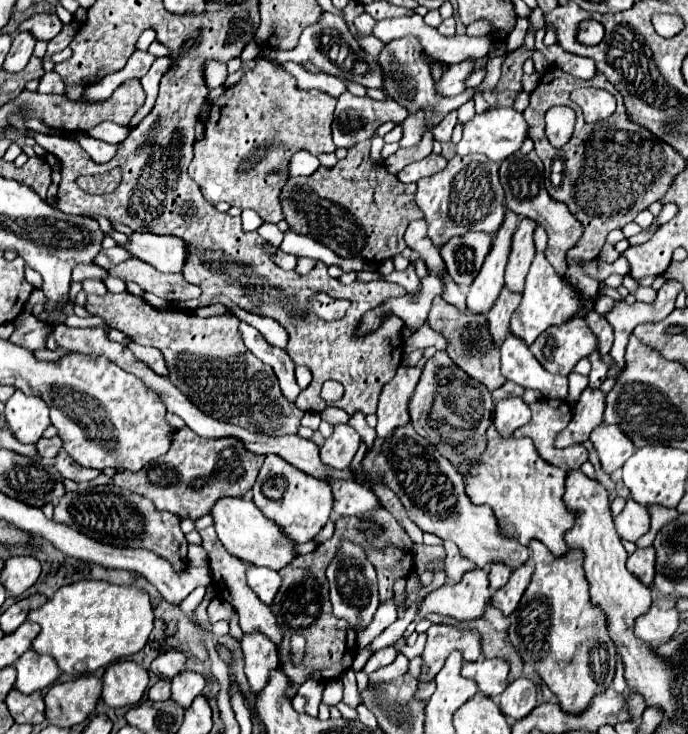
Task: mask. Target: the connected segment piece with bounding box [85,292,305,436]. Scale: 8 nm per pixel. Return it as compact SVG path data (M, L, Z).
M107 292L105 296L89 294L85 310L91 316L103 318L107 328L123 332L133 342L159 348L171 372L169 378L201 412L267 436L297 434L299 420L305 412L293 402L287 402L273 370L245 348L235 316L195 318L187 312L161 312L129 292Z

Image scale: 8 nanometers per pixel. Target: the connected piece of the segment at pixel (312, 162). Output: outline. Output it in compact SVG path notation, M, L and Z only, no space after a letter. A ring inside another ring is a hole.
M299 150L293 154L291 164L289 164L290 177L309 176L319 168L319 160L315 156L311 156L305 150Z

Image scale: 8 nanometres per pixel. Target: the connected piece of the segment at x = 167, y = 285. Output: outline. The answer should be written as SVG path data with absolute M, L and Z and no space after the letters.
M133 258L113 266L109 274L125 282L133 280L145 292L151 292L167 302L185 302L185 300L201 296L201 288L185 282L183 274L163 274L149 268L149 264L141 264L141 260L133 260Z

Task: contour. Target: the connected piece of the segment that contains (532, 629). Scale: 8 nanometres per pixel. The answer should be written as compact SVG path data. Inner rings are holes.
M533 540L529 544L531 558L535 562L535 572L531 578L531 584L527 586L517 610L509 616L509 638L515 650L519 652L523 662L531 662L537 676L547 684L547 688L557 696L557 702L563 712L567 714L581 714L585 712L593 696L601 694L605 688L611 686L615 676L615 648L607 634L607 624L603 612L597 612L589 600L589 584L583 576L583 560L581 552L569 550L565 556L555 558L545 544Z

